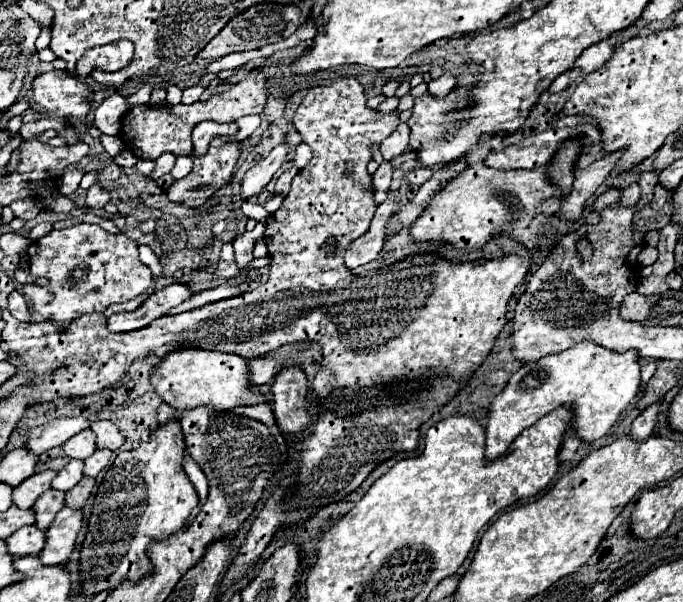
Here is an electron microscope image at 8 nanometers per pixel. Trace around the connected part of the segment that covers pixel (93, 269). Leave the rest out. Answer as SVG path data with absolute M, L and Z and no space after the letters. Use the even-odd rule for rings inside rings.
M78 223L70 229L50 231L32 241L28 249L32 277L46 277L48 285L22 285L22 293L36 313L46 321L74 321L86 313L102 313L112 303L136 299L152 285L152 271L138 259L138 243L122 235L112 235L100 225Z

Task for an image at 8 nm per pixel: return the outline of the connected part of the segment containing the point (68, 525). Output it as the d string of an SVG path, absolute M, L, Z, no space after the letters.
M64 507L50 529L46 531L46 545L44 551L40 553L40 561L44 565L60 565L68 561L68 557L74 551L76 537L84 525L84 517L80 509L70 509Z

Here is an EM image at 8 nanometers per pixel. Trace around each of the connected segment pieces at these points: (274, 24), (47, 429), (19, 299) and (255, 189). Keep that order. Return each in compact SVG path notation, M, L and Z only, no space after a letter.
M256 3L254 7L248 7L248 11L242 11L234 15L226 27L198 53L202 59L218 59L228 53L236 51L246 51L246 49L260 49L270 43L278 43L288 39L292 33L298 29L298 17L300 17L300 7L296 3L290 5L280 5L280 3Z
M58 417L40 427L34 427L26 447L36 455L42 455L52 447L62 447L72 435L84 429L90 429L90 421L86 417Z
M12 291L8 295L8 309L10 313L18 319L18 321L28 321L30 315L28 315L28 305L26 305L26 299L20 291Z
M284 141L278 147L274 147L266 159L262 159L250 171L246 171L246 175L242 179L242 197L248 199L248 197L260 193L264 189L264 185L274 177L274 173L282 167L288 153L290 153L290 145Z

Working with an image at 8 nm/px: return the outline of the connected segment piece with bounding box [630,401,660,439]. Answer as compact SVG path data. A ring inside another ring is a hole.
M660 401L652 403L650 407L646 407L632 423L632 431L630 435L634 439L646 439L648 435L654 433L654 427L656 427L656 421L658 421L658 411L660 411Z

